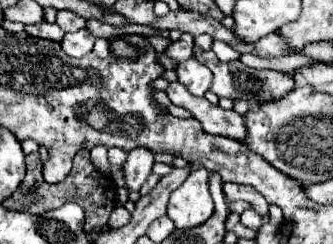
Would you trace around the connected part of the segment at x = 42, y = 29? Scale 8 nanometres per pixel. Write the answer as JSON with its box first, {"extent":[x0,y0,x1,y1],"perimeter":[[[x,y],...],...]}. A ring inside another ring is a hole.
{"extent":[25,23,63,41],"perimeter":[[[37,23],[37,25],[25,25],[25,31],[33,37],[45,37],[45,39],[53,39],[53,41],[61,41],[63,39],[63,31],[61,27],[57,27],[57,23]]]}

